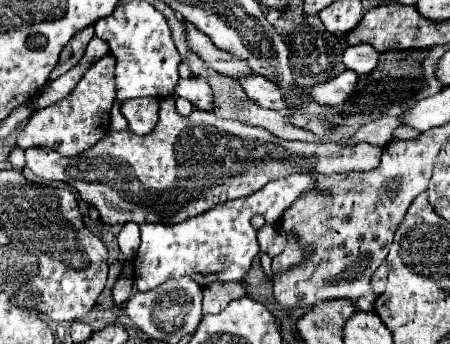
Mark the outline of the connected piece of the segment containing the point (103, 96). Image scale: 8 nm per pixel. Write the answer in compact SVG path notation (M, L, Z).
M107 54L105 58L97 60L85 76L79 80L79 84L73 88L73 92L59 100L57 104L51 104L47 108L37 110L25 128L17 134L17 146L19 148L33 148L33 146L45 146L61 156L77 156L91 148L105 132L109 130L109 112L115 100L115 56Z

